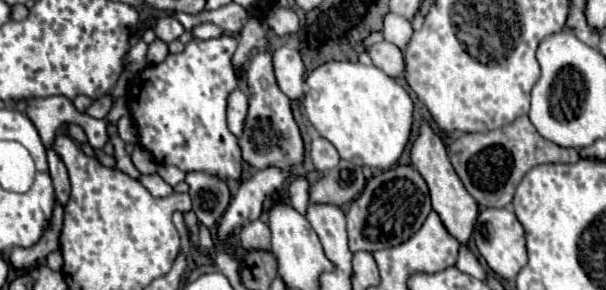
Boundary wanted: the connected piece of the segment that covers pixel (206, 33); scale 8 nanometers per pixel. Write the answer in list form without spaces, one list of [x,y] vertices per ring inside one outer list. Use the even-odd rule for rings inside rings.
[[[213,23],[197,25],[195,29],[191,29],[191,33],[193,33],[193,37],[197,37],[197,39],[213,39],[213,37],[221,37],[221,35],[223,35],[223,31],[221,31],[217,25],[213,25]]]

